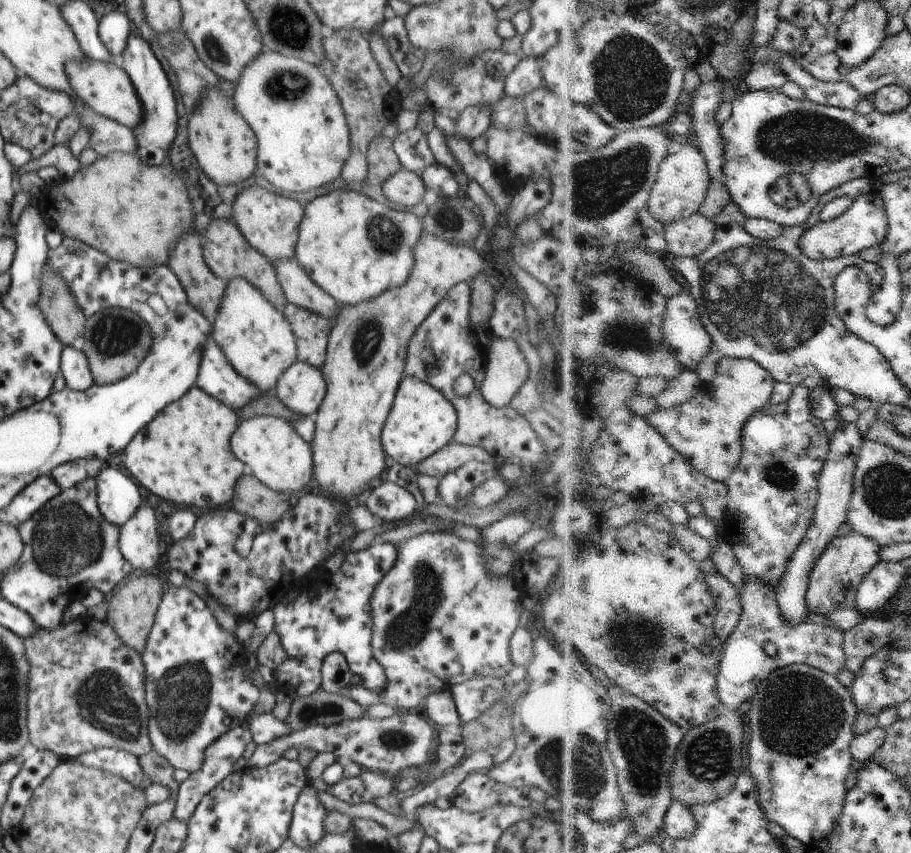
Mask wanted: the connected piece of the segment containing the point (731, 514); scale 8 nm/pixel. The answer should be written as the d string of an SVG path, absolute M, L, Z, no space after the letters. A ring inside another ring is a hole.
M805 385L793 386L793 394L789 400L778 405L767 403L745 424L744 439L742 440L743 458L738 464L738 469L724 482L728 486L728 518L725 522L724 538L734 545L734 551L744 568L745 574L751 575L754 579L763 579L768 585L775 587L777 590L783 582L785 574L787 574L788 564L791 563L792 556L797 552L800 544L804 542L809 530L812 528L812 524L815 522L816 506L820 500L820 478L831 447L831 440L827 436L827 430L825 430L822 420L812 413L809 406L810 388Z

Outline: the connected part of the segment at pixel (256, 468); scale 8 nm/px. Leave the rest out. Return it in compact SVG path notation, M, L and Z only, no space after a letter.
M271 415L239 419L229 439L230 451L261 484L278 493L299 492L312 477L312 452L292 424Z

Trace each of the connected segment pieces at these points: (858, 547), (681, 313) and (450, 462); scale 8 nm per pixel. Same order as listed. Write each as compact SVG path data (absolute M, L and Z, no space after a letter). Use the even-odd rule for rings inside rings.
M853 530L847 536L835 539L811 573L806 594L810 612L825 616L855 607L859 587L869 572L881 562L882 546L878 541Z
M679 293L666 299L662 322L663 338L685 371L696 372L701 361L712 351L712 336L701 322L700 309L692 294Z
M451 440L442 449L426 459L420 460L413 468L417 473L440 479L443 478L444 474L459 468L467 461L489 463L493 460L493 457L480 446L460 445Z

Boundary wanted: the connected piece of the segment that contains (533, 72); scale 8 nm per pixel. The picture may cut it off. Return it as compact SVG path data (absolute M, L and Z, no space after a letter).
M525 57L505 77L503 90L504 95L522 98L524 94L543 85L538 60L535 57Z

